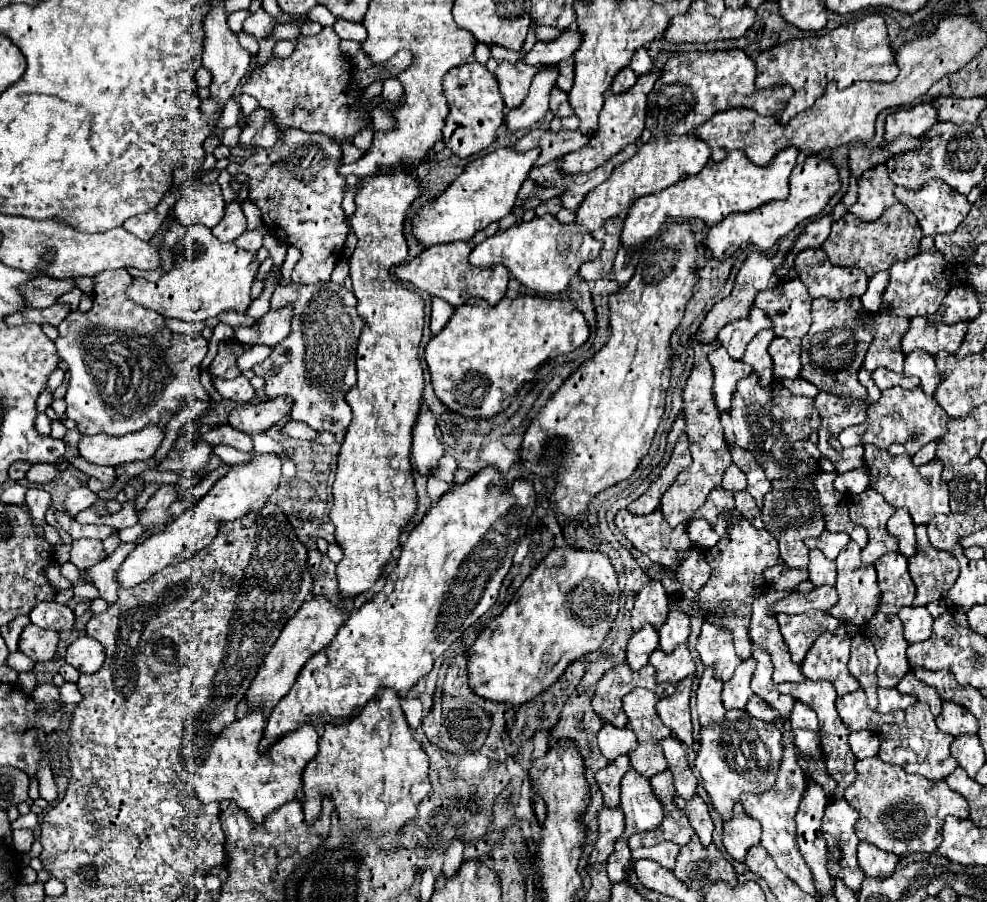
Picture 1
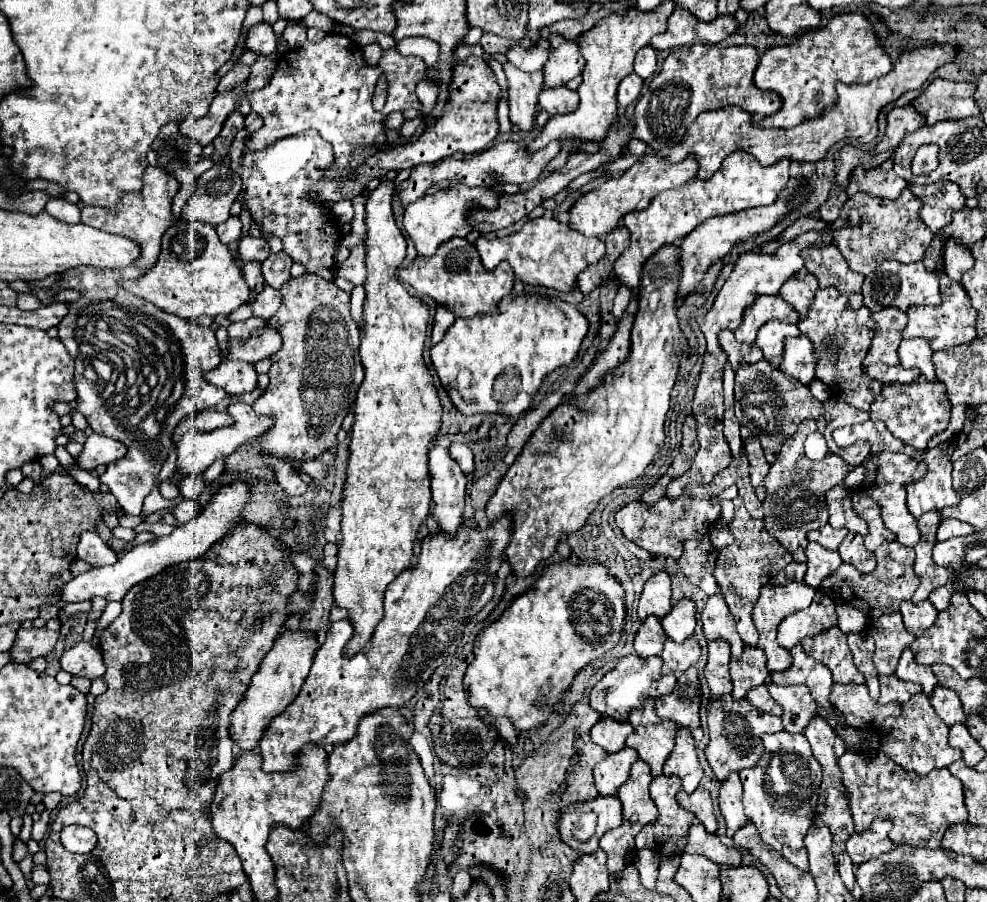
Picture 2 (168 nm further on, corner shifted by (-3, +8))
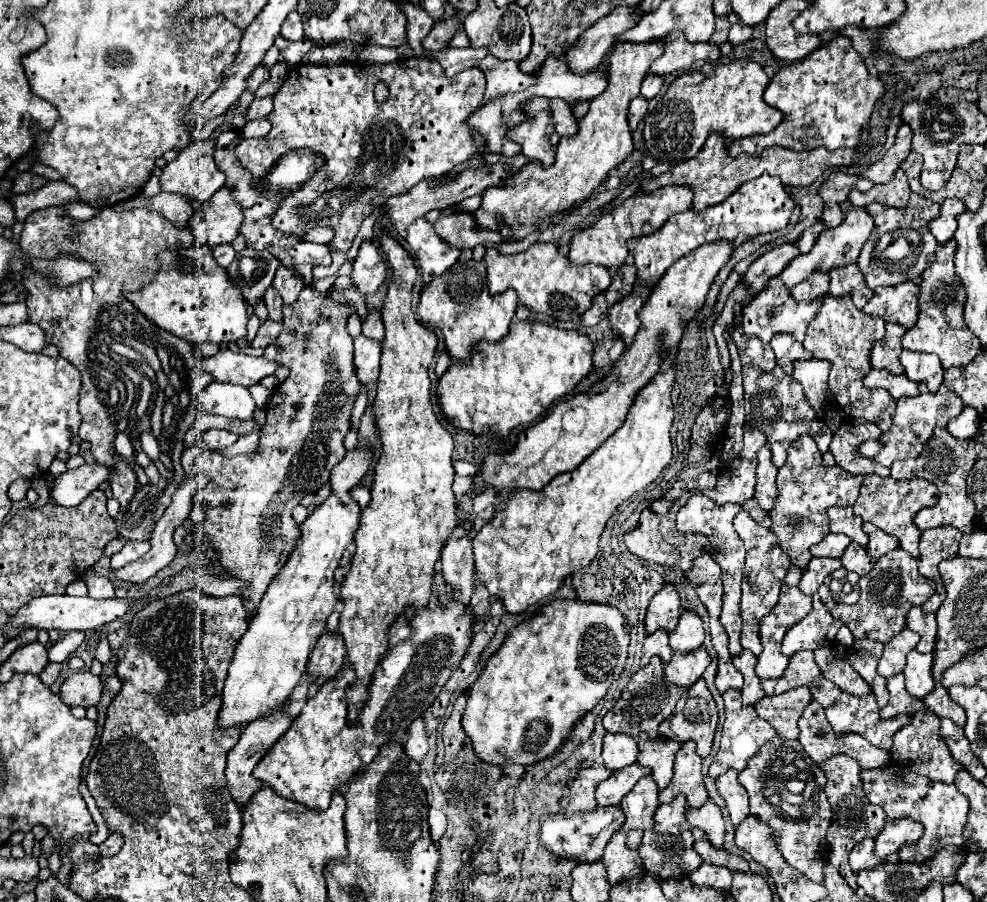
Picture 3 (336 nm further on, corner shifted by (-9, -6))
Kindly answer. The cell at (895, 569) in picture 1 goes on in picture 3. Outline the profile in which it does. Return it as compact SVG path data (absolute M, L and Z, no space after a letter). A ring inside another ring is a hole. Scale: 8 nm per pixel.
M898 547L898 549L890 551L888 555L880 557L874 565L874 571L870 571L870 575L866 575L858 581L858 587L860 587L858 603L854 603L854 605L836 603L826 585L820 587L820 599L824 601L824 605L836 619L840 619L844 625L848 625L848 629L852 631L852 635L856 639L872 639L872 641L886 643L888 639L892 639L898 631L902 631L906 627L906 613L912 607L920 607L926 599L930 599L930 597L914 597L918 577L920 577L918 559Z

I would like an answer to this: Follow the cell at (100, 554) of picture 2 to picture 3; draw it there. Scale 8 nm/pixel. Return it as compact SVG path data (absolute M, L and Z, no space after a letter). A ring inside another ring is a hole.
M88 569L84 573L84 581L88 585L88 595L96 597L96 599L108 599L114 595L114 585L110 581L110 577L104 575L96 575L92 569Z

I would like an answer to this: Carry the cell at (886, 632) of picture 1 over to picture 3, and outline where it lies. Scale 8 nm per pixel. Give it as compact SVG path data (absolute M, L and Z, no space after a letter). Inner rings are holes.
M904 629L898 635L894 635L888 643L884 643L884 653L878 663L878 675L888 679L896 673L902 673L906 665L906 655L918 645L918 641L920 635L916 635L910 629Z

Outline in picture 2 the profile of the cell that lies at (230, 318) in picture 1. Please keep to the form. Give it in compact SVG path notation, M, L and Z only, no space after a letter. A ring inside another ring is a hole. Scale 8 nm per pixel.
M268 285L268 291L262 291L254 303L252 303L252 311L254 311L254 317L264 317L264 319L270 319L278 307L280 307L280 301L282 301L282 295L278 289L272 289Z

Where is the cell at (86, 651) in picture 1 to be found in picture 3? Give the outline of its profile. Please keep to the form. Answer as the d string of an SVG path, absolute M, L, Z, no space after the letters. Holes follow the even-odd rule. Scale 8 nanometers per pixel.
M76 671L74 675L70 675L62 689L60 695L64 697L66 705L96 705L102 697L102 681L98 675L94 675L92 671Z

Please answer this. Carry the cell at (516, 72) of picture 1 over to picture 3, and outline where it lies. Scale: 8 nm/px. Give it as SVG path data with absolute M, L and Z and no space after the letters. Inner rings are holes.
M528 99L522 105L522 113L528 115L526 121L508 129L508 137L520 143L522 153L530 161L542 161L544 167L554 163L554 147L550 143L550 135L554 133L552 113L548 99Z

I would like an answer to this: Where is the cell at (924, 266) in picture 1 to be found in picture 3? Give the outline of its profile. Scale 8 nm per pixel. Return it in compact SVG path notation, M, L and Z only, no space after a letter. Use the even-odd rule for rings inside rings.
M912 281L900 283L894 287L878 287L874 289L874 297L866 303L864 311L870 315L878 315L884 321L900 323L906 329L914 327L918 315L918 299L920 287Z

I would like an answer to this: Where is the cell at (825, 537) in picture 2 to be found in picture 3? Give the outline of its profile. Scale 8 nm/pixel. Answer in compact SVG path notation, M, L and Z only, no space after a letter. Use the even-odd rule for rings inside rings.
M828 533L824 541L820 541L816 547L812 547L812 557L832 557L840 559L844 549L850 545L850 539L842 533Z

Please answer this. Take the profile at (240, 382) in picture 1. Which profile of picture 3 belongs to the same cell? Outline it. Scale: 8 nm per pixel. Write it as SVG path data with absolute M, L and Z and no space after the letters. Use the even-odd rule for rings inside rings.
M218 381L204 387L198 405L204 413L232 417L232 419L252 419L256 409L256 403L248 387L218 383Z

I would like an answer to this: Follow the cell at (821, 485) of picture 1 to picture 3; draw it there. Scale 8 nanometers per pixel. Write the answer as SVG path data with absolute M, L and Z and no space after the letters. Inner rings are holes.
M830 507L828 517L830 517L830 531L844 533L862 547L868 545L868 535L862 531L862 519L854 513L852 507Z

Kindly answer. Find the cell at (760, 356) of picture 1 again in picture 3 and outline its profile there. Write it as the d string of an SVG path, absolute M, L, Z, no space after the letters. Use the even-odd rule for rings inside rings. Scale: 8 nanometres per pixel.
M780 333L780 335L772 337L770 345L772 345L774 353L776 353L778 365L784 369L786 375L792 373L792 363L794 363L794 361L798 361L798 359L810 359L810 357L812 357L812 353L806 351L806 349L802 347L802 343L798 343L796 339L792 339L792 335Z

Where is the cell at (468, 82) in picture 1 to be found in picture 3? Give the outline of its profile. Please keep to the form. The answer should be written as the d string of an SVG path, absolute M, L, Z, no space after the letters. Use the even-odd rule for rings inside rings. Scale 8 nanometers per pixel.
M398 59L388 65L362 65L362 63L338 63L338 65L296 65L284 85L274 95L274 109L268 115L272 123L272 131L266 139L242 139L236 147L234 155L252 175L262 177L286 151L290 149L312 149L326 157L322 167L322 187L302 187L284 203L280 203L280 211L274 215L274 225L292 235L304 235L312 227L334 227L336 235L330 243L340 251L348 251L356 233L360 231L360 223L372 213L372 209L384 203L388 197L406 193L418 181L428 177L444 175L452 171L452 167L480 155L484 151L484 137L468 125L468 117L482 107L482 97L486 89L486 77L478 67L466 69L458 73L458 77L448 79L442 73L442 67L436 61L426 59ZM392 71L410 71L410 115L408 111L396 107L380 107L370 99L370 91L378 81L388 79Z

